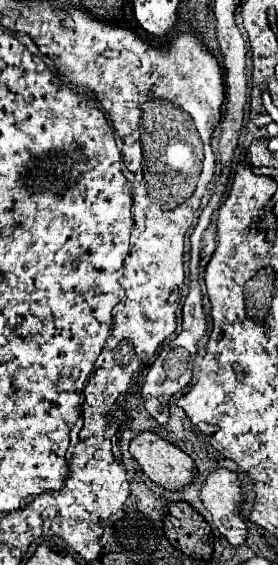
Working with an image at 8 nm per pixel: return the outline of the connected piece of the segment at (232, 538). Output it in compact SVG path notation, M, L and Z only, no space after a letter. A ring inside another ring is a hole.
M226 468L210 470L200 488L200 500L212 514L212 520L220 534L232 546L238 546L246 540L246 524L238 512L238 506L242 502L242 488L236 472L230 472Z

